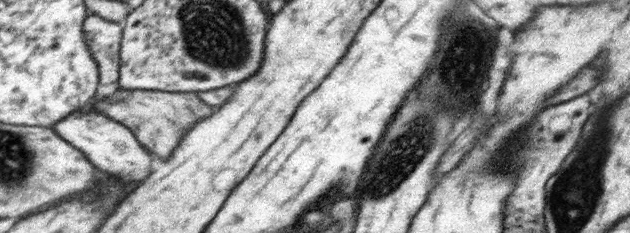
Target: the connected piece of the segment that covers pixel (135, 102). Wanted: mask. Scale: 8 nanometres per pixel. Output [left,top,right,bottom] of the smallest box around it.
[94,89,213,157]

